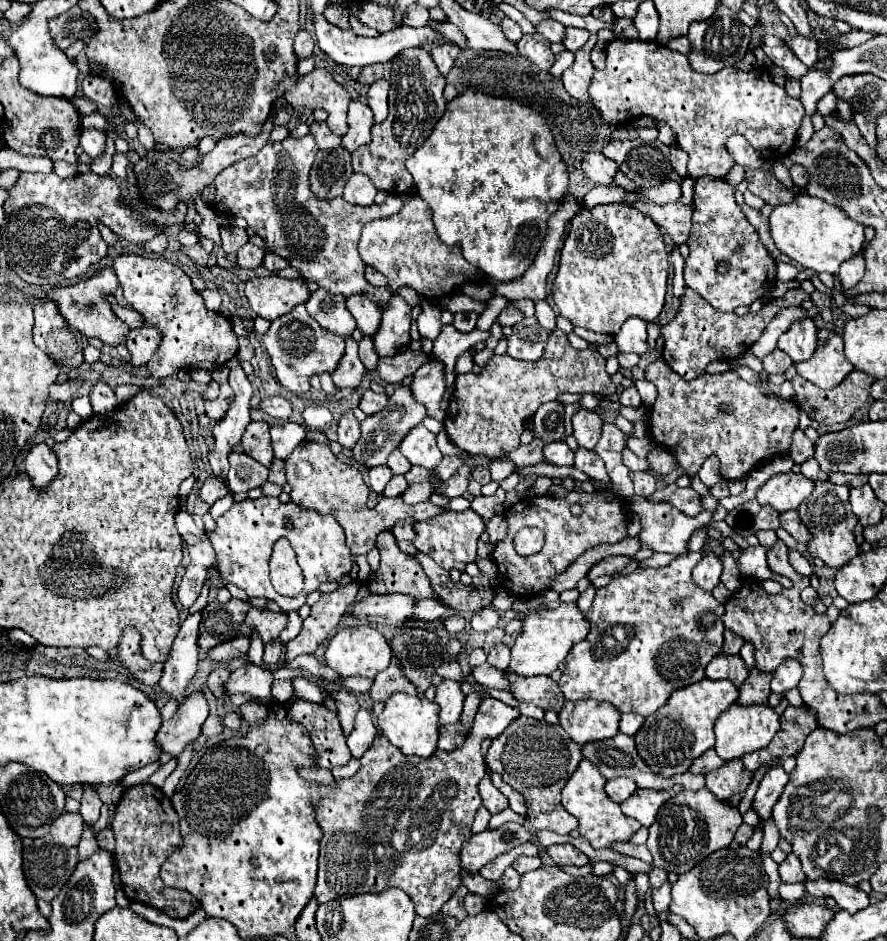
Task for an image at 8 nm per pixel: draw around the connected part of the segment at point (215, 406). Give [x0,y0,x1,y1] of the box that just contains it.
[205,370,233,420]

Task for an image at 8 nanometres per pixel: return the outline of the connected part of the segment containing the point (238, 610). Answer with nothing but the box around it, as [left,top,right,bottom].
[199,598,249,650]

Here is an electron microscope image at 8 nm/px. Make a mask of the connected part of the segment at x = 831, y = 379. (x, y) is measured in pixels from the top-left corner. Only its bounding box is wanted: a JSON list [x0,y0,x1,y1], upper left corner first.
[797,330,853,390]

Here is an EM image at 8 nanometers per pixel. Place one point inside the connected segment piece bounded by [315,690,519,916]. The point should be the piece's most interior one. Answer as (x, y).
(403, 828)

